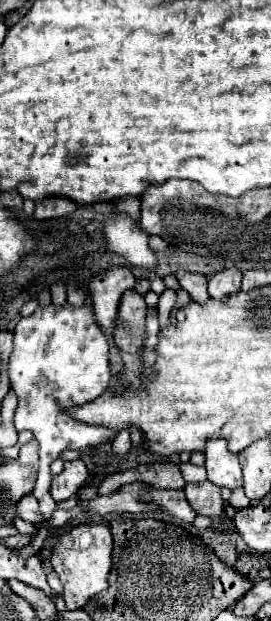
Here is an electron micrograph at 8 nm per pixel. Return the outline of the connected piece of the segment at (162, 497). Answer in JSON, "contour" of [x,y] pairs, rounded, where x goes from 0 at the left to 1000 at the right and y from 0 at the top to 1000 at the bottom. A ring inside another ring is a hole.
{"contour":[[[550,783],[550,792],[513,792],[506,802],[535,812],[579,812],[594,821],[661,841],[705,844],[720,837],[720,824],[705,824],[705,815],[683,805],[675,789],[616,789],[616,786],[579,786]]]}

